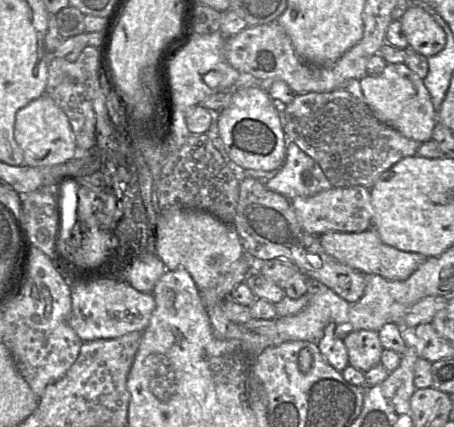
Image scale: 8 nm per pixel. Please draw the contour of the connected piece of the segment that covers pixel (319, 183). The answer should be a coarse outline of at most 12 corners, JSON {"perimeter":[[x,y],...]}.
{"perimeter":[[287,136],[285,162],[265,186],[289,200],[333,187]]}

